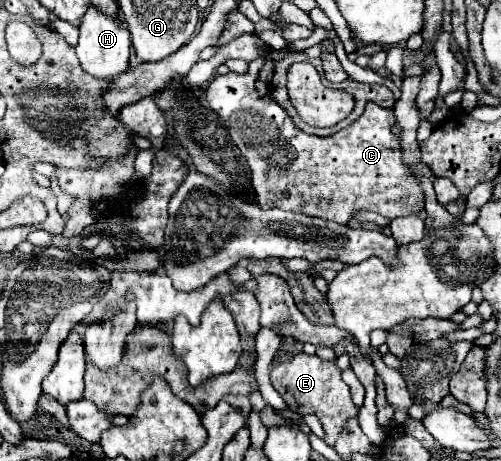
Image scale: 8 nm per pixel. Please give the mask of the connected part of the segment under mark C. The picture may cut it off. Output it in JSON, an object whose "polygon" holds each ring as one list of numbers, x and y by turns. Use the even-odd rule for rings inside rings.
{"polygon":[[260,57,250,62,246,74,230,72,224,76,216,76,206,88,206,98,210,108,224,120,230,138,248,160,248,166,252,170,252,186,258,196,258,204,262,208,276,206,292,212,302,212,312,218,318,216,324,220,334,220,340,224,348,224,348,220,356,210,378,212,388,220,394,220,398,216,418,214,420,210,424,210,424,192,418,180,404,166,398,136,394,136,390,130,396,122,392,108,380,108,370,102,364,114,356,122,336,132,334,136,318,138,306,134,298,126,294,126,292,118,286,114,284,108,280,108,278,102,274,102,270,94,268,96,258,94,254,80,264,65,264,60]]}

